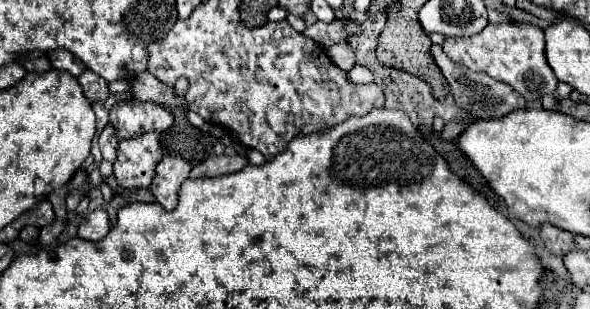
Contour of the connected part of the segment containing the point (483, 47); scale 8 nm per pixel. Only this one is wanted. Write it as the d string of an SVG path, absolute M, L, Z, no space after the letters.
M491 23L489 27L485 27L485 31L481 31L481 35L445 39L443 49L453 61L473 71L483 71L493 79L501 79L509 83L529 101L539 99L545 93L555 93L557 89L557 77L545 57L545 33L537 25Z

